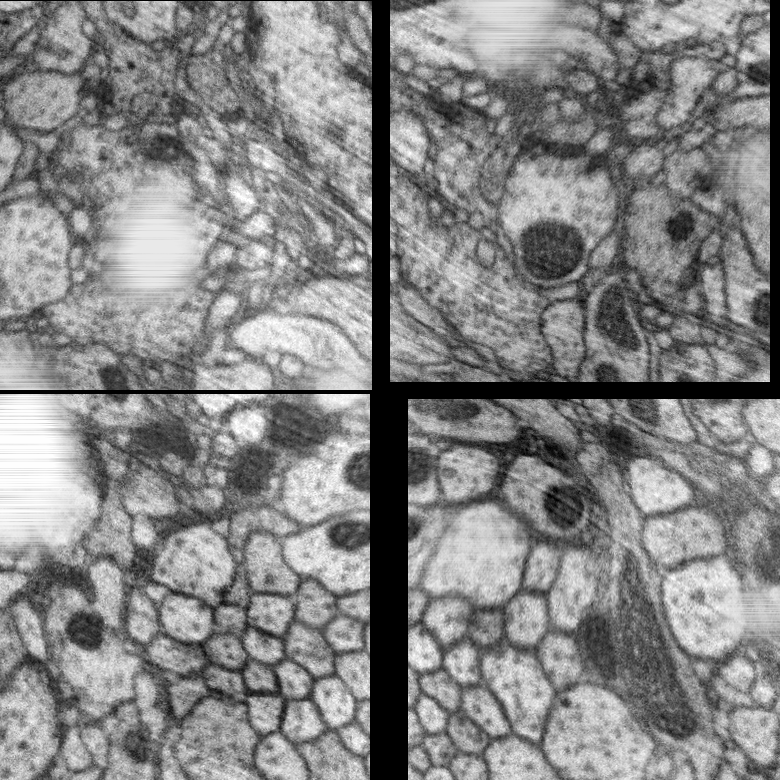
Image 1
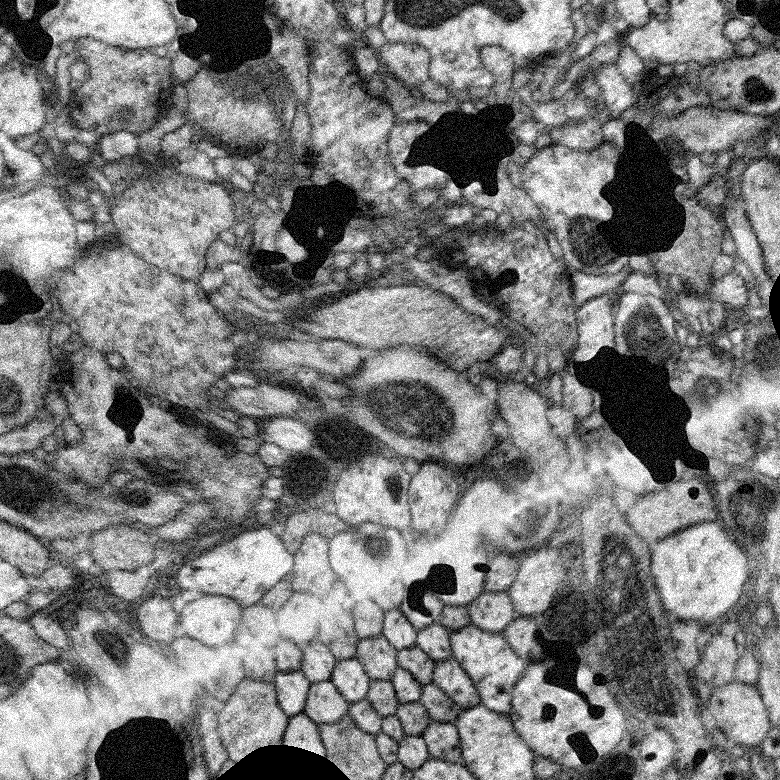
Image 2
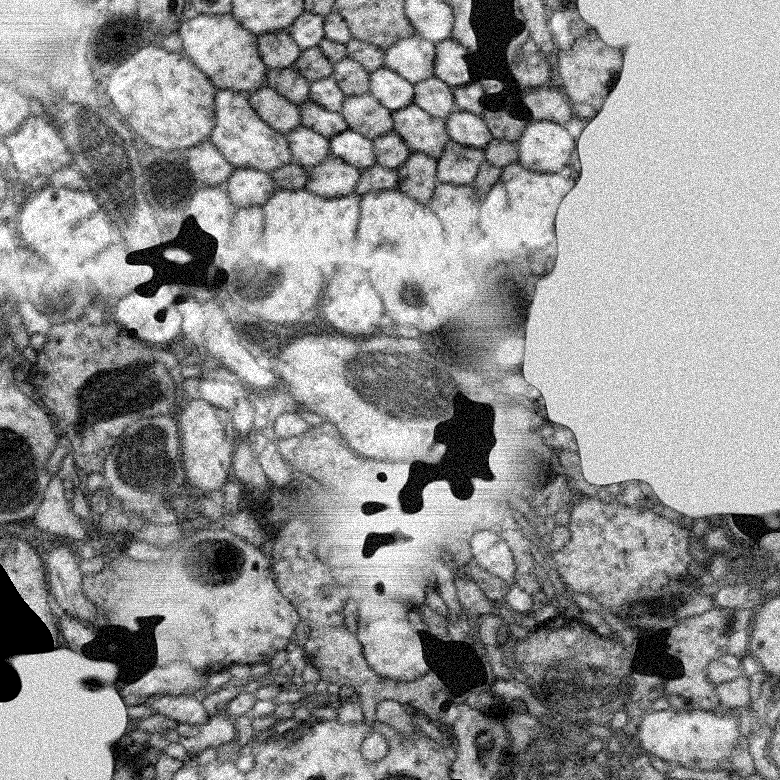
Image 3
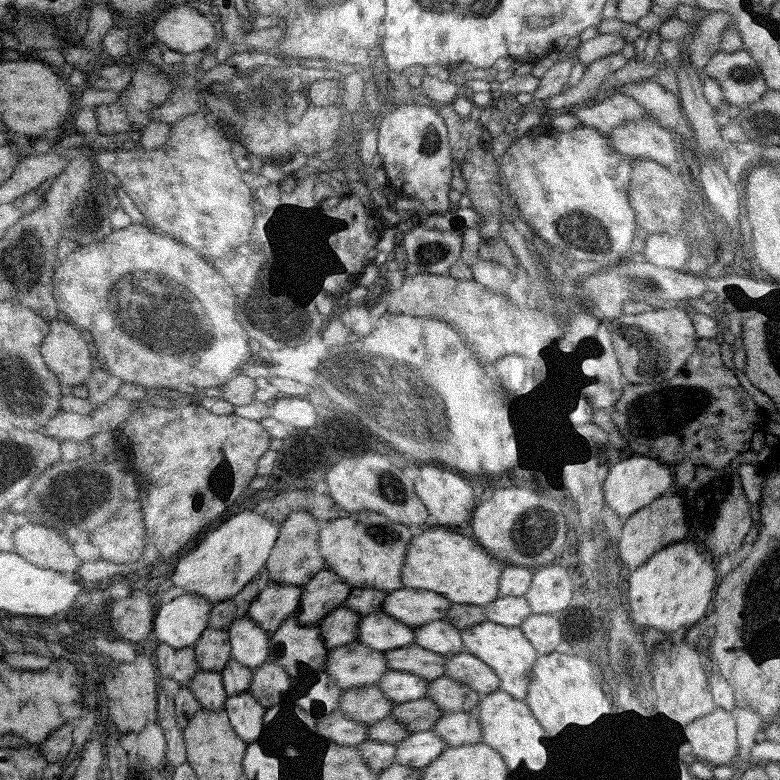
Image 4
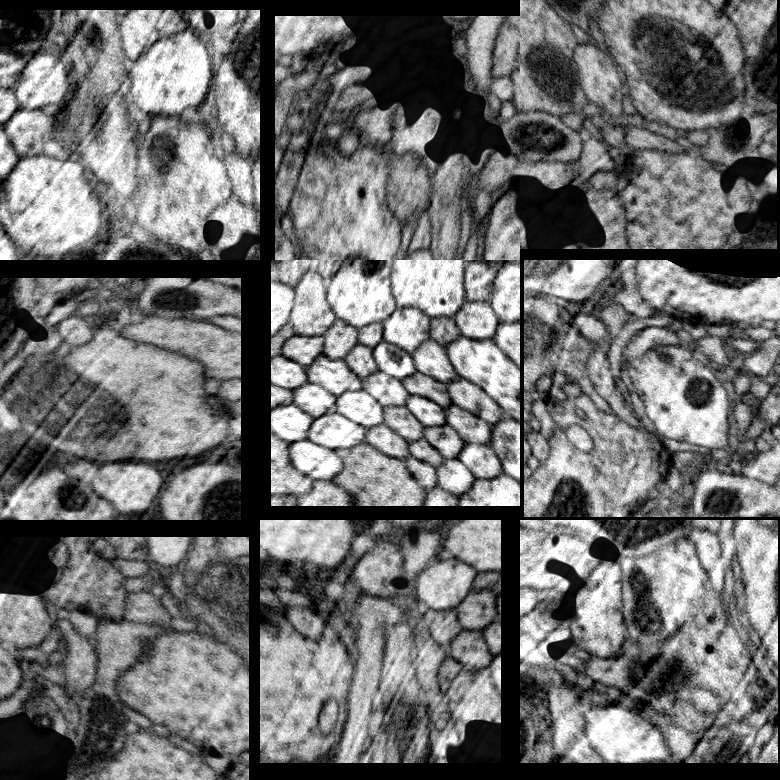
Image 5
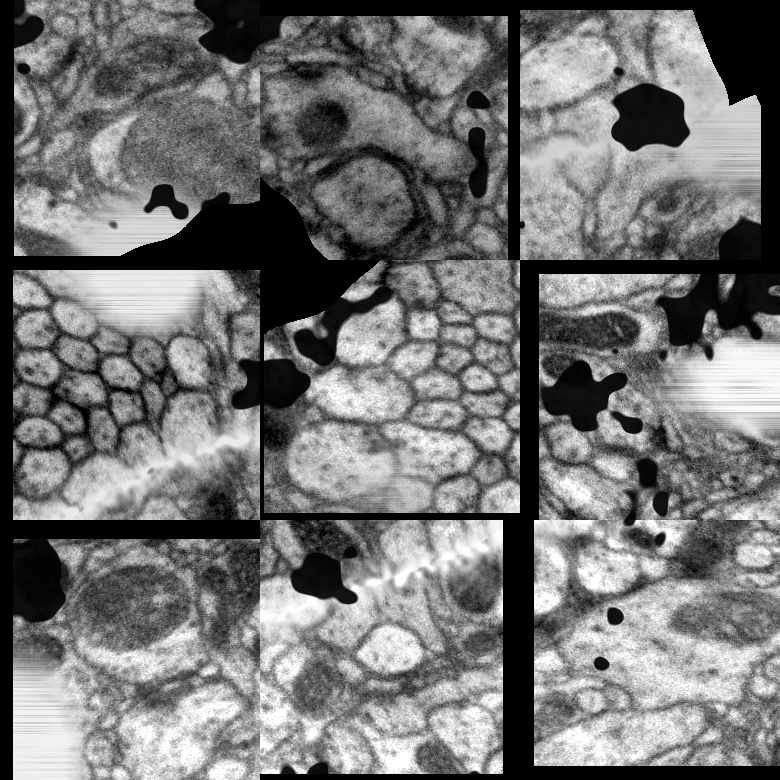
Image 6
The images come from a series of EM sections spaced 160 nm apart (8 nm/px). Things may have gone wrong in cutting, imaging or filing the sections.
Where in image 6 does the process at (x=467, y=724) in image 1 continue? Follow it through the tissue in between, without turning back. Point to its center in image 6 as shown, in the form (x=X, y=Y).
(x=431, y=384)

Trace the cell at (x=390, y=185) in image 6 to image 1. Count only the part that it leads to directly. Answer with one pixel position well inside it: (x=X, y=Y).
(x=764, y=188)

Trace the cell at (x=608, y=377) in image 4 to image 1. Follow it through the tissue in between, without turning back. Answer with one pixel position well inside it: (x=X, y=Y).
(x=563, y=321)

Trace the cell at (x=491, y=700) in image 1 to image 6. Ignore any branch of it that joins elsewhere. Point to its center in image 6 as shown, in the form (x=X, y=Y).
(x=442, y=413)

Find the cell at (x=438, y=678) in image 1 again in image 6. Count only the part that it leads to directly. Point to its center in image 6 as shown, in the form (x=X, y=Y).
(x=491, y=404)

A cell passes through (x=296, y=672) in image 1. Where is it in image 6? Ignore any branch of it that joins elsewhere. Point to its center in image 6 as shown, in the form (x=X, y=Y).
(x=83, y=356)

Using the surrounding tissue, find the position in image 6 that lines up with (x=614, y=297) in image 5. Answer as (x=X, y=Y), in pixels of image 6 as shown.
(x=74, y=157)

